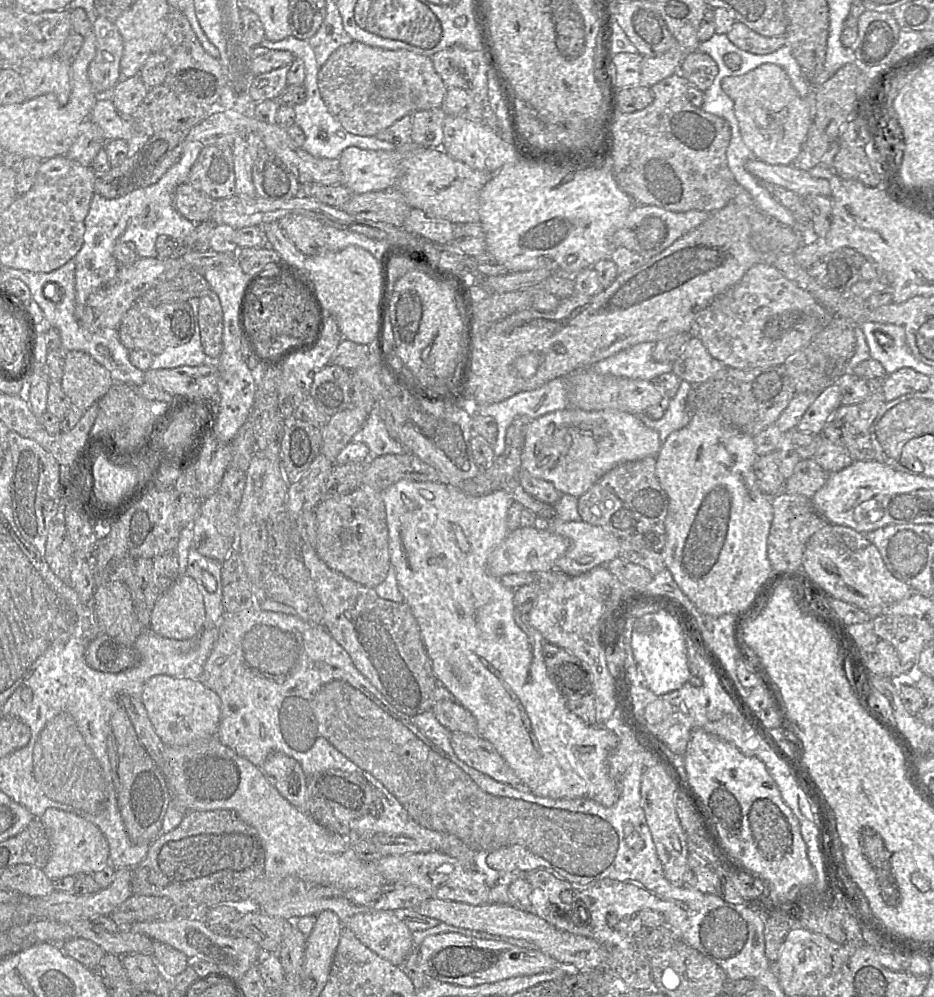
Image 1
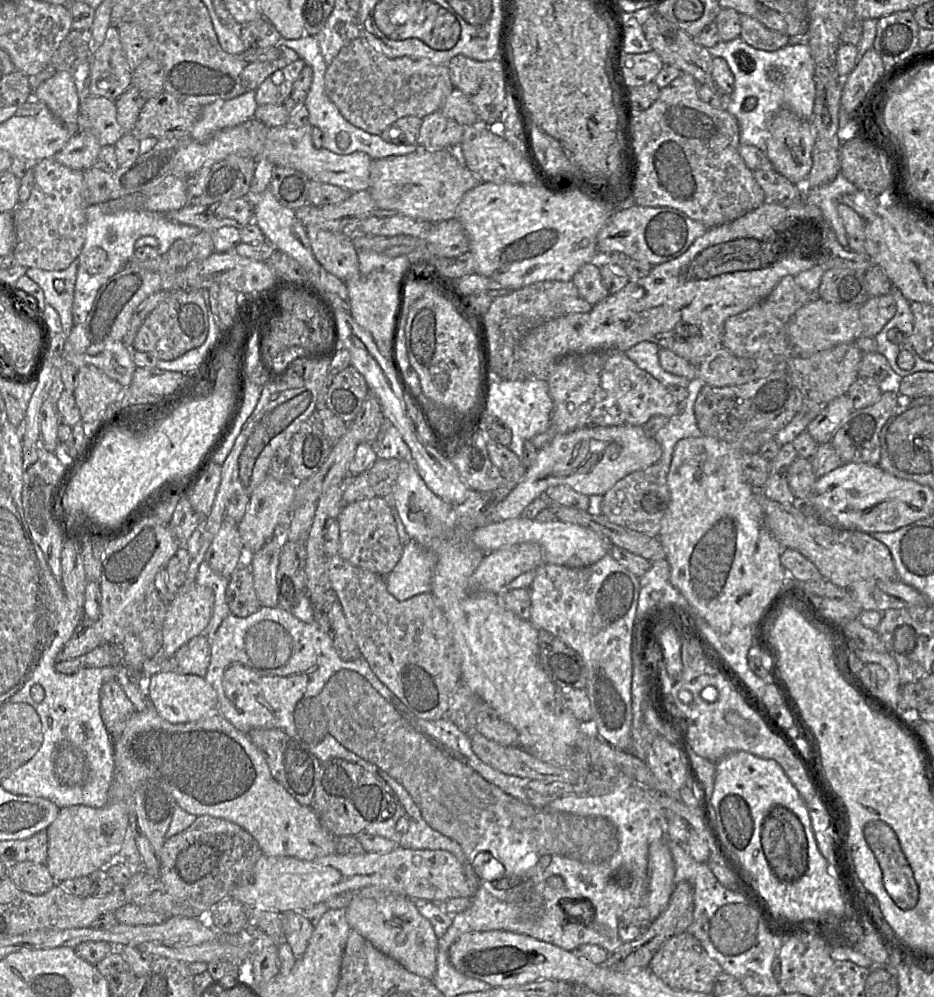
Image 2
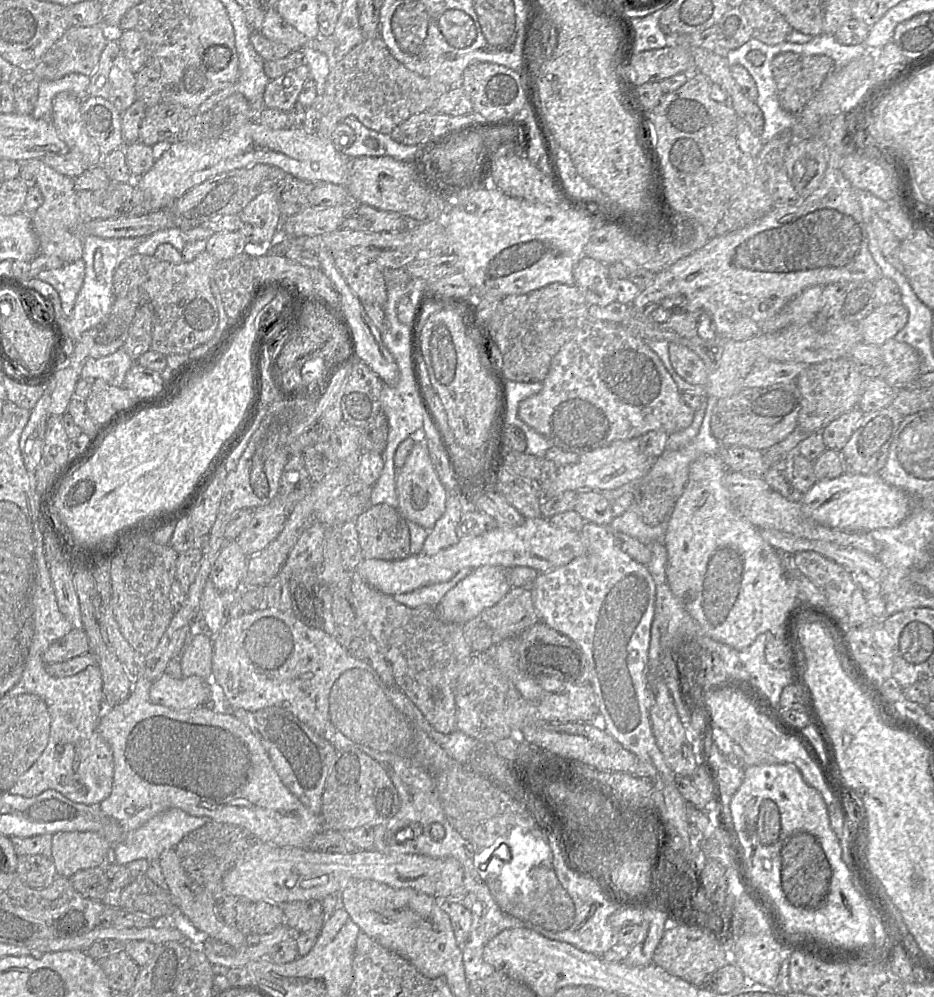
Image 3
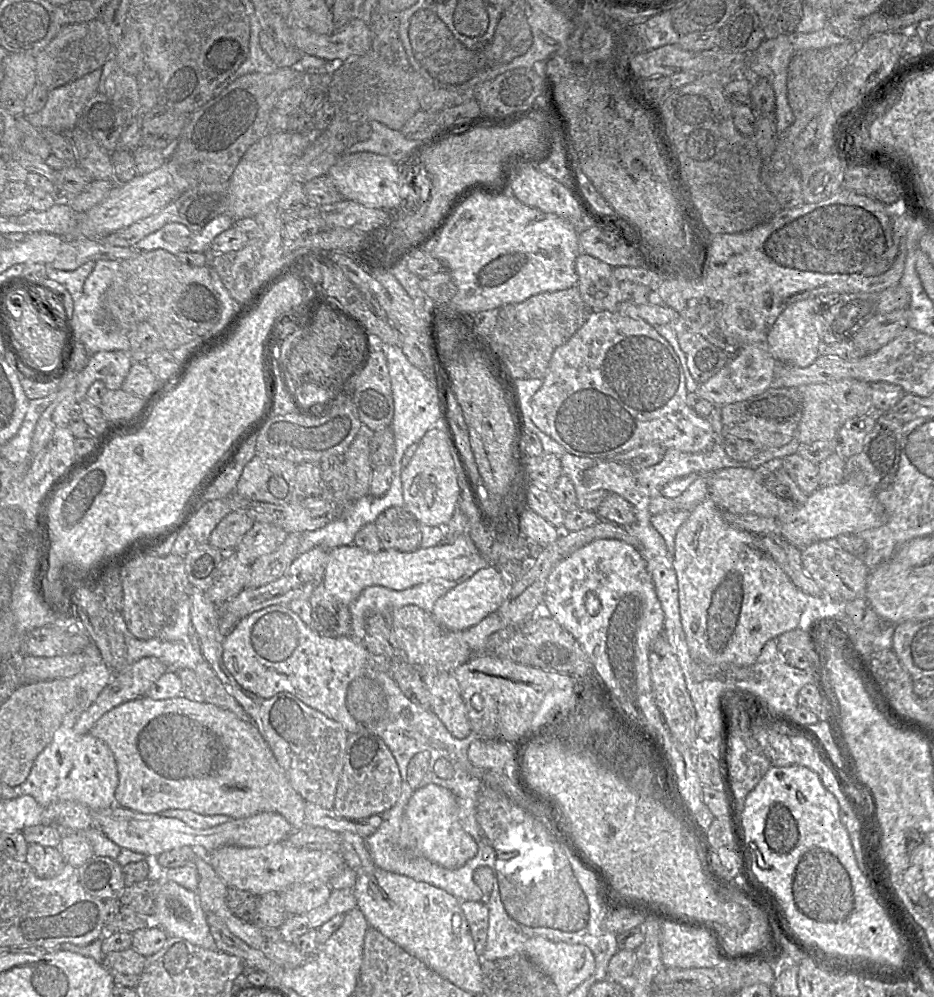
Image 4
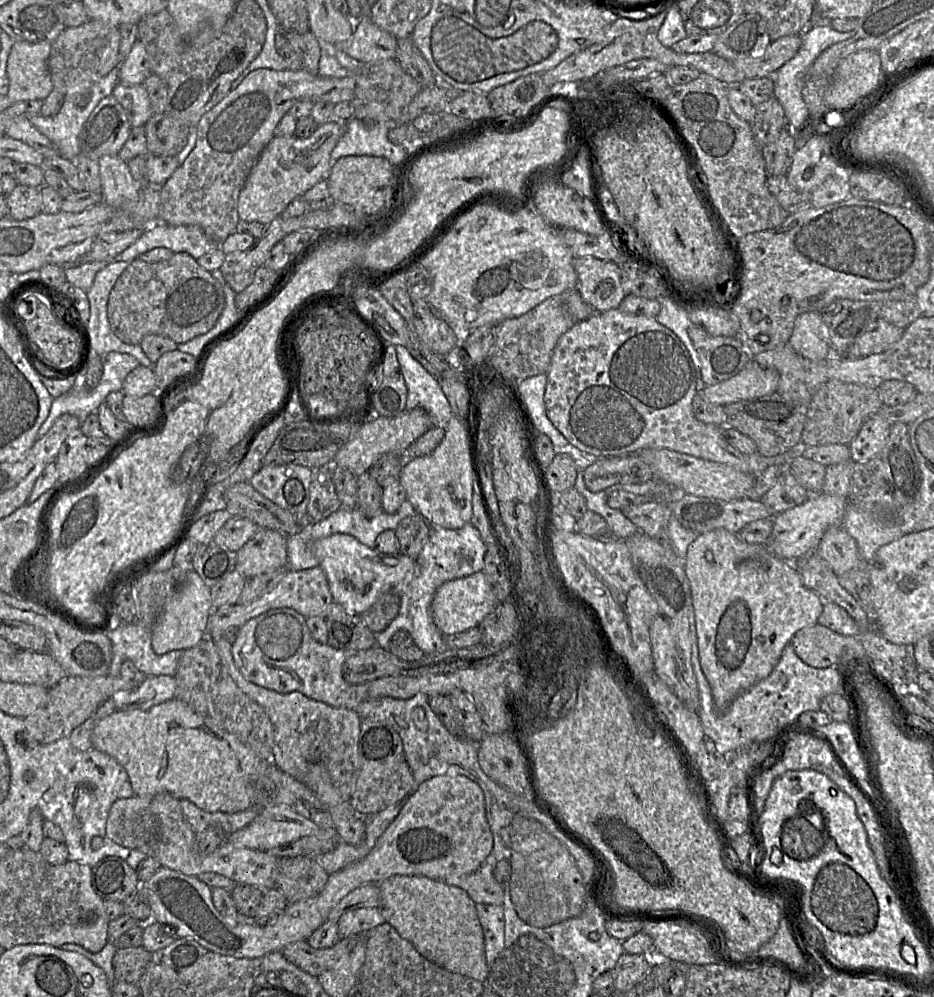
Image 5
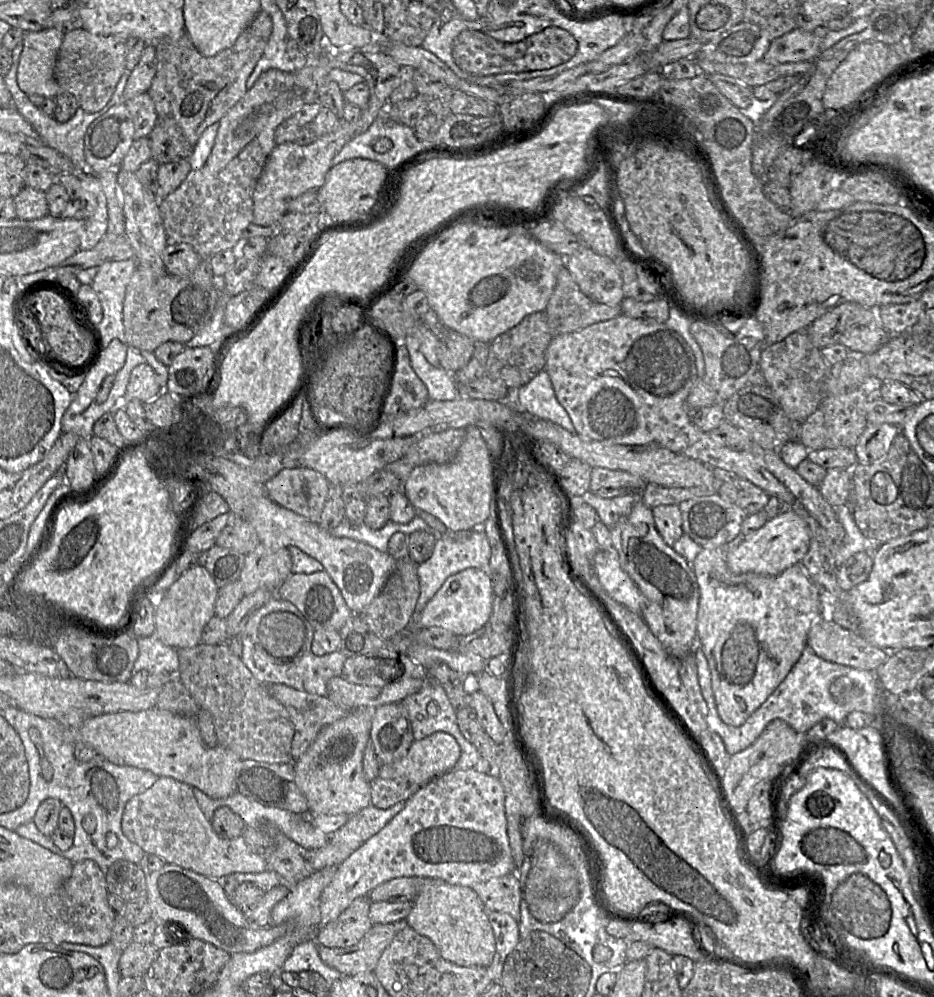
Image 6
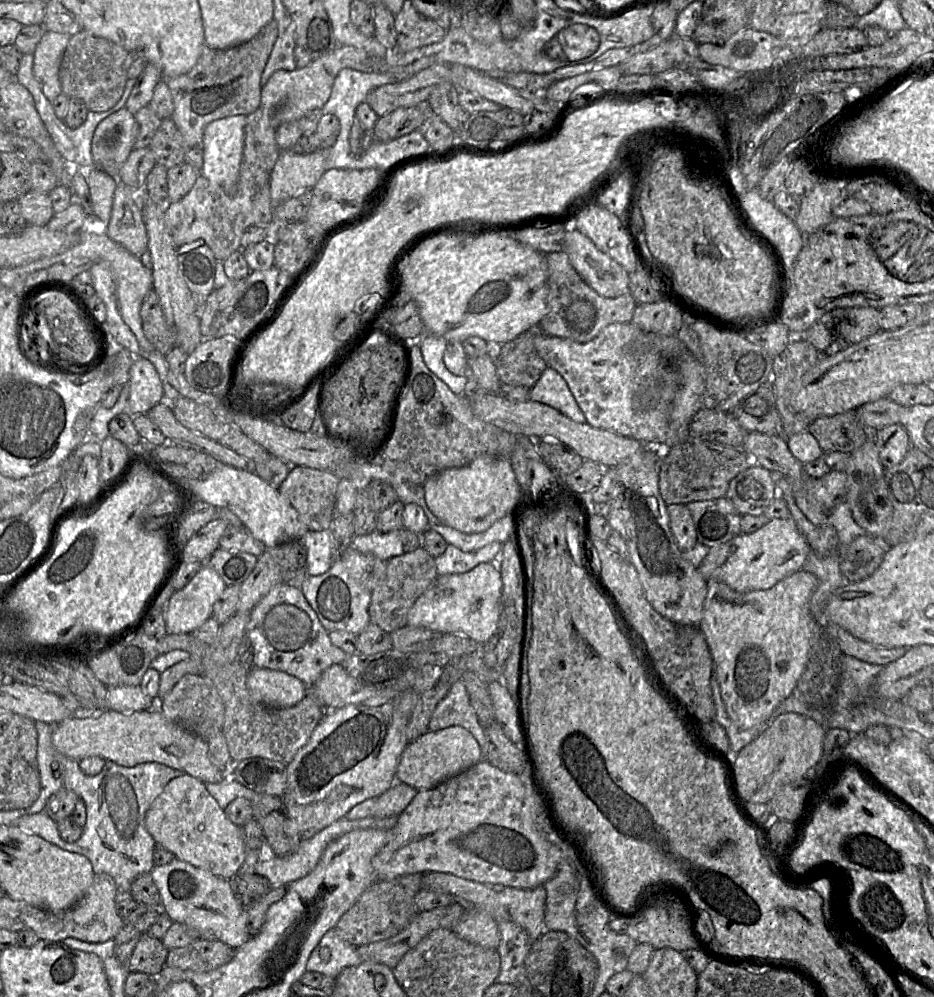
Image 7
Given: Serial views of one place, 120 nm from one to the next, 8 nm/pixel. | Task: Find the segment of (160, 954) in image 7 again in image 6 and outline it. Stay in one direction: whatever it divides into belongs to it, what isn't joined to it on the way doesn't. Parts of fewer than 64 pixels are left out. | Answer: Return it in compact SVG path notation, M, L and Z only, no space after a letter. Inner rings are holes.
M132 942L122 951L119 960L119 971L122 978L143 978L159 951L151 943Z

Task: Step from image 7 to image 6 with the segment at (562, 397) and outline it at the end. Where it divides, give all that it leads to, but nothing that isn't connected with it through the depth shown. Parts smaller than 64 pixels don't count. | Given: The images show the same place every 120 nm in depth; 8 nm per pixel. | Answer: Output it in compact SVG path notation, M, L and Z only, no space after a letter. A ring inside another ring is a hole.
M546 369L540 371L530 382L514 390L518 407L530 415L549 420L574 432L573 423L565 408L556 398L550 376Z

